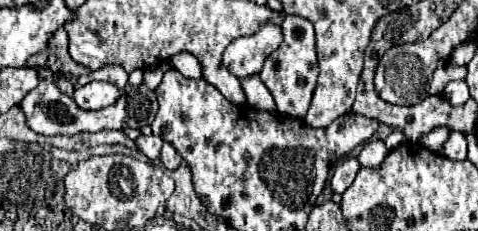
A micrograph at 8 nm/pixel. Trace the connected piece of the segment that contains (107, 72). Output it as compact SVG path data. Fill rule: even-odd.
M105 65L105 67L101 67L101 69L97 69L97 71L89 73L89 75L77 77L75 81L79 85L87 85L91 81L109 81L109 83L117 85L119 89L125 89L125 85L127 85L127 71L123 67L119 67L119 65Z

